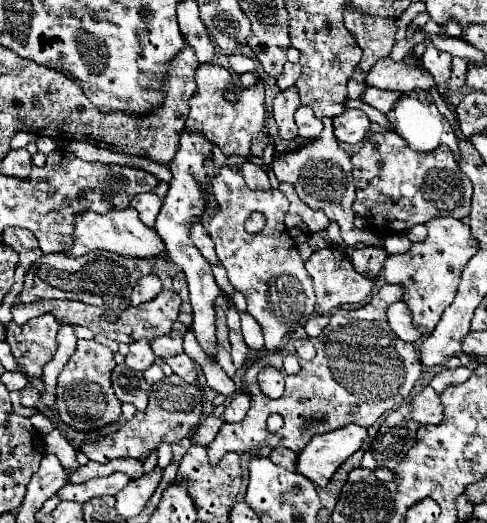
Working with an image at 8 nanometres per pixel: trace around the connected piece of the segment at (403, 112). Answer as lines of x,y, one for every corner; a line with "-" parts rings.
403,96
397,106
387,114
387,118
391,120
395,132
417,152
429,152
429,150
435,150
437,146
445,144
449,146
449,150
453,152
455,160
459,160
461,156
461,150
459,150
459,142
449,126
449,122
445,120
445,116
437,110
437,106
433,102
425,102
425,100
419,100
415,96

